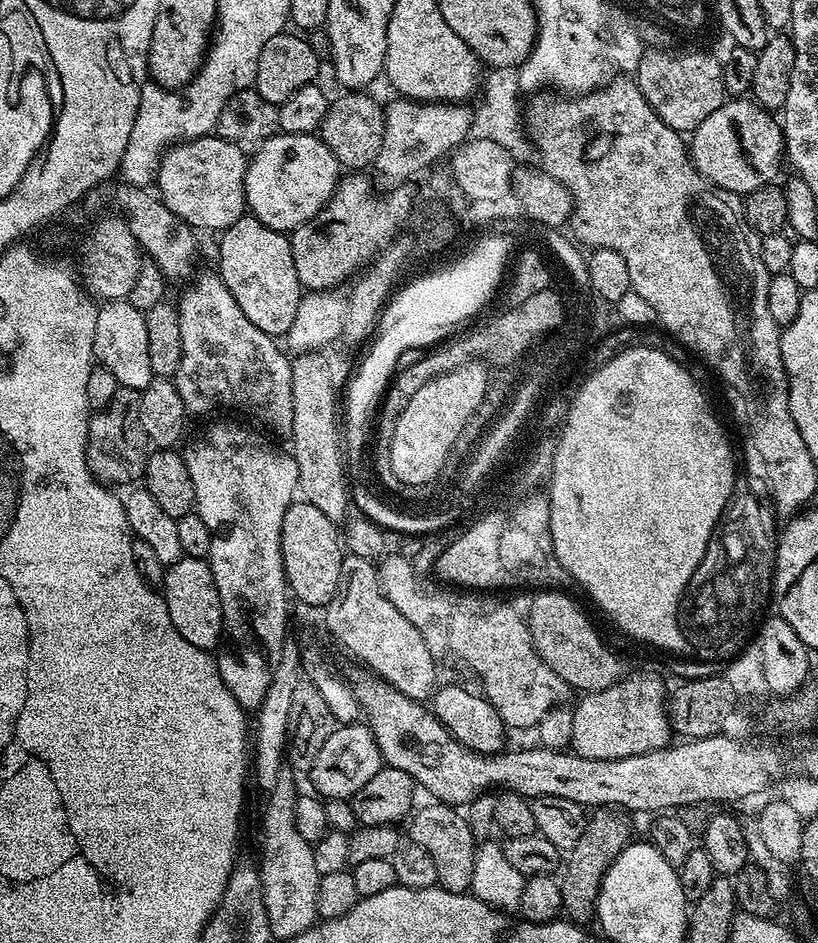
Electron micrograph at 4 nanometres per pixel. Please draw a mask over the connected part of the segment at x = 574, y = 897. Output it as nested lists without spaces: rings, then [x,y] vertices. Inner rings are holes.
[[[605,806],[595,809],[588,816],[588,825],[582,830],[582,838],[578,838],[578,842],[574,842],[574,846],[567,849],[566,859],[558,876],[561,902],[567,919],[584,922],[587,916],[589,919],[590,914],[595,913],[602,878],[610,865],[616,861],[616,856],[630,843],[627,818],[629,819],[619,808]]]

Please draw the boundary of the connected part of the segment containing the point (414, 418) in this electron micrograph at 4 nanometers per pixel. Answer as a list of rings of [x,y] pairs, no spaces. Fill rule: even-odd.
[[[483,363],[463,364],[450,374],[442,374],[442,378],[434,378],[410,398],[410,406],[402,410],[398,422],[394,426],[394,438],[390,442],[396,476],[399,472],[436,472],[443,461],[448,444],[456,440],[456,432],[460,432],[460,424],[464,424],[464,416],[476,408],[476,400],[480,400],[480,392],[485,395],[490,390],[489,369]]]

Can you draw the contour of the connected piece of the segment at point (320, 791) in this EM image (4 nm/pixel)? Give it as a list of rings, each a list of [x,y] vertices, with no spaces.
[[[367,723],[341,724],[334,734],[330,734],[330,738],[326,738],[322,750],[318,750],[314,758],[310,773],[311,791],[324,800],[351,801],[352,796],[358,794],[358,790],[362,790],[362,786],[366,786],[374,774],[378,774],[380,767],[382,761],[378,742]]]

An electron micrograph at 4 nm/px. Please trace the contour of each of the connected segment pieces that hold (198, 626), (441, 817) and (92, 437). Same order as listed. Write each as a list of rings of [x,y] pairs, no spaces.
[[[183,555],[178,562],[167,565],[162,595],[166,610],[170,610],[170,622],[174,622],[178,634],[182,634],[186,642],[209,650],[221,643],[224,634],[222,602],[218,598],[218,586],[214,586],[214,574],[207,559]]]
[[[428,802],[425,808],[419,808],[411,813],[407,821],[407,839],[430,854],[434,867],[438,869],[439,887],[451,892],[468,892],[472,887],[478,841],[470,830],[467,815],[459,807],[439,802]]]
[[[117,387],[114,398],[88,422],[87,458],[92,477],[105,486],[135,485],[144,475],[149,455],[148,435],[142,430],[140,421],[140,397],[137,389]]]

